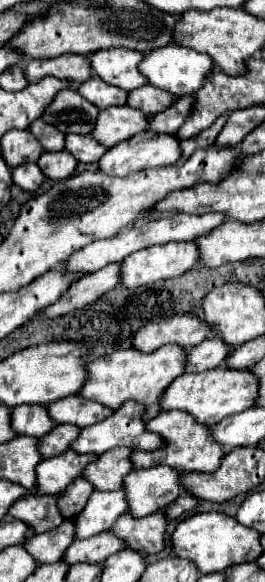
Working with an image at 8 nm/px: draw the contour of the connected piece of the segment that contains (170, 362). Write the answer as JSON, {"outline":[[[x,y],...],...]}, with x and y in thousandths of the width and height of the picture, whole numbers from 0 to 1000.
{"outline":[[[611,593],[596,603],[574,607],[528,607],[513,600],[460,600],[430,603],[415,610],[370,613],[362,620],[325,624],[325,641],[332,651],[294,672],[309,686],[347,686],[385,692],[392,699],[445,699],[460,689],[513,689],[551,699],[543,706],[543,723],[589,716],[604,710],[596,703],[596,686],[611,672],[634,665],[634,658],[694,641],[694,613],[702,603],[672,593]]]}

